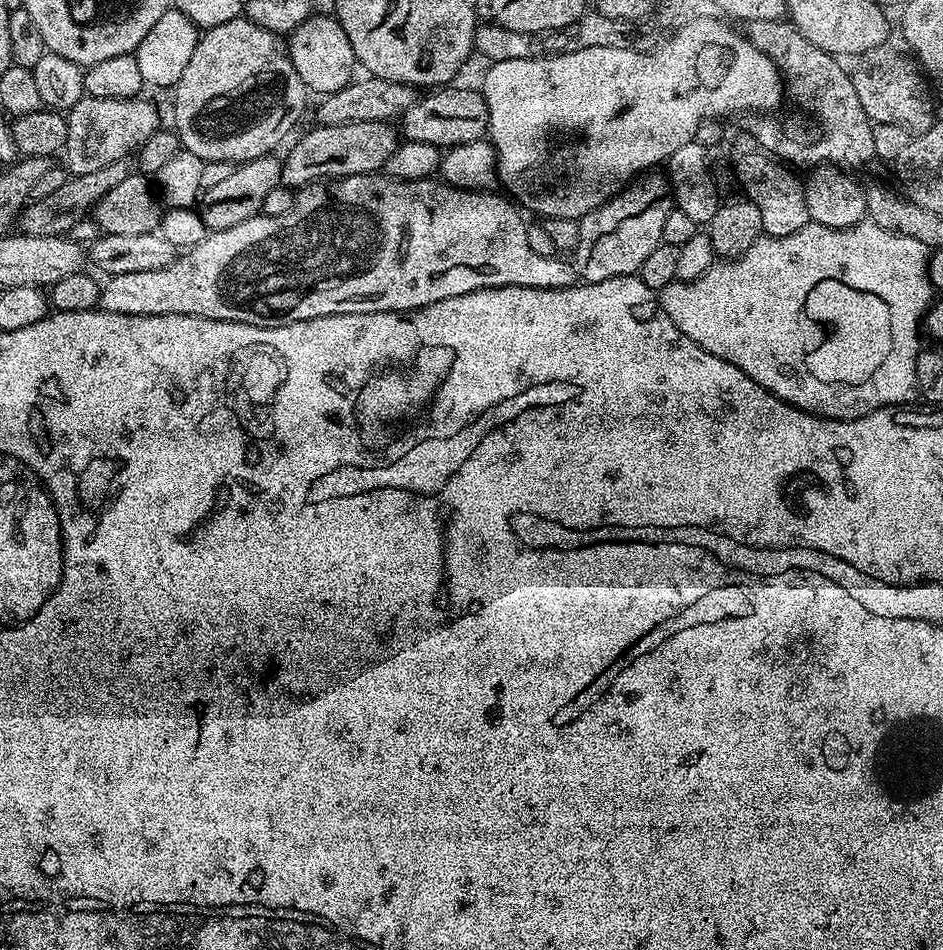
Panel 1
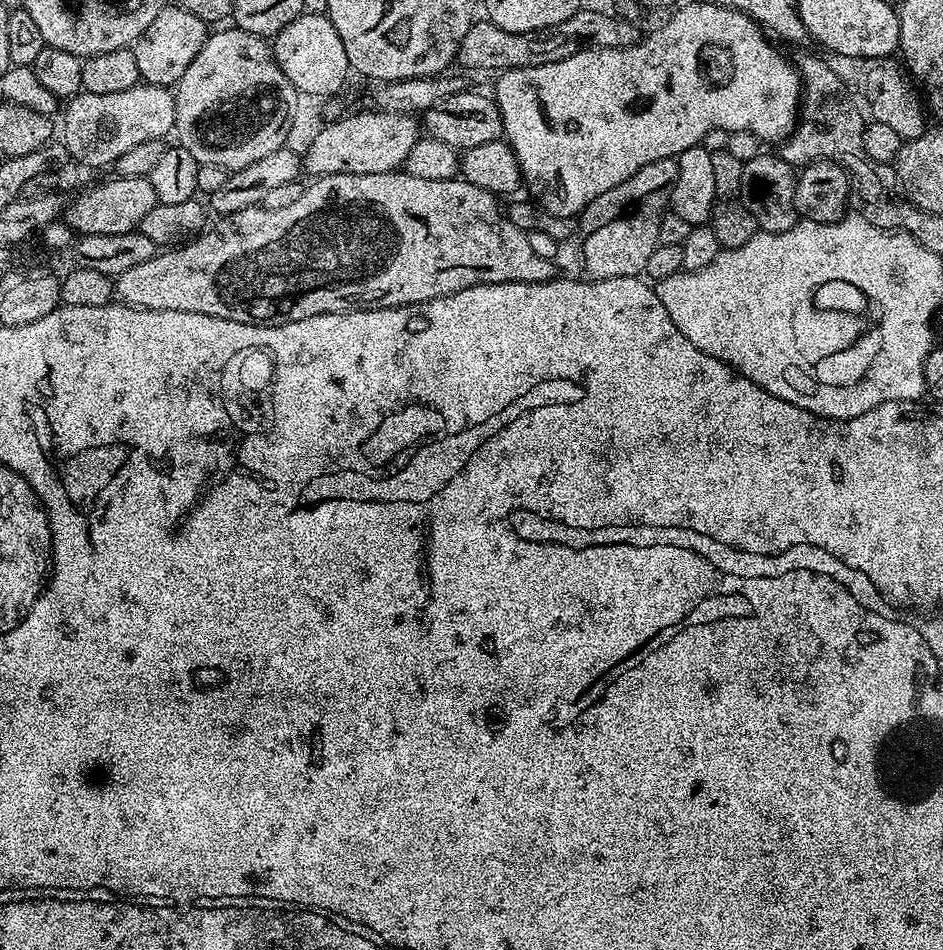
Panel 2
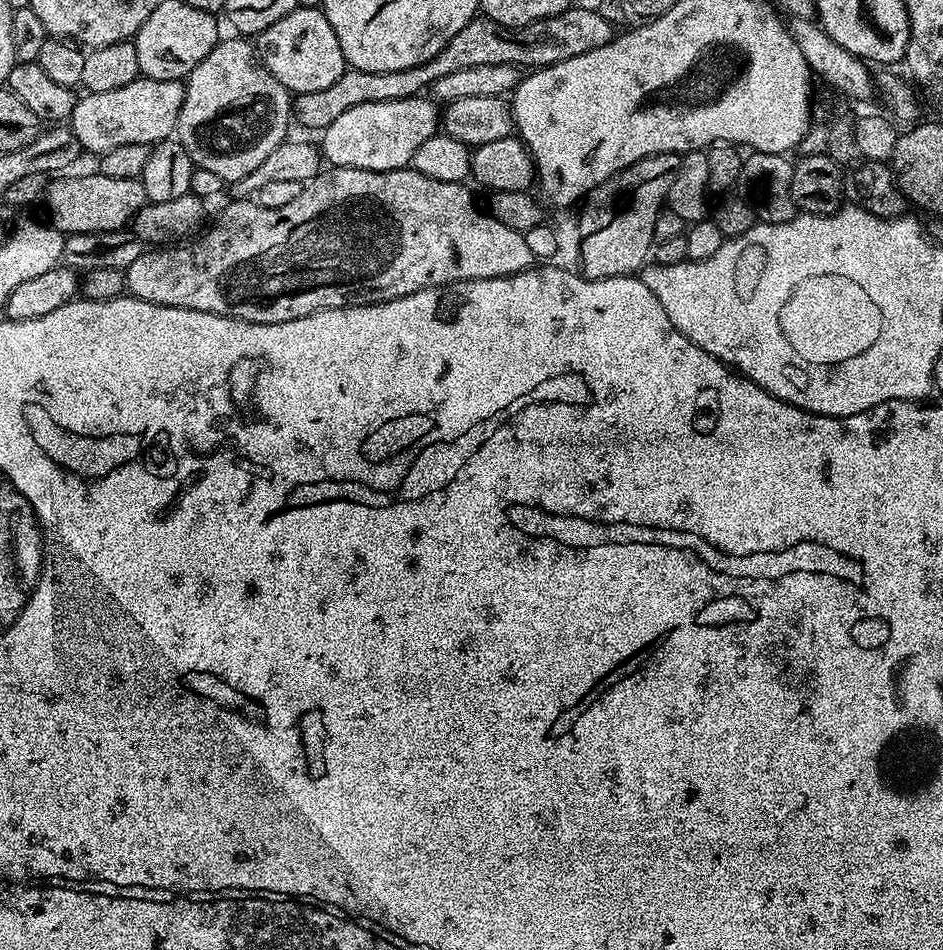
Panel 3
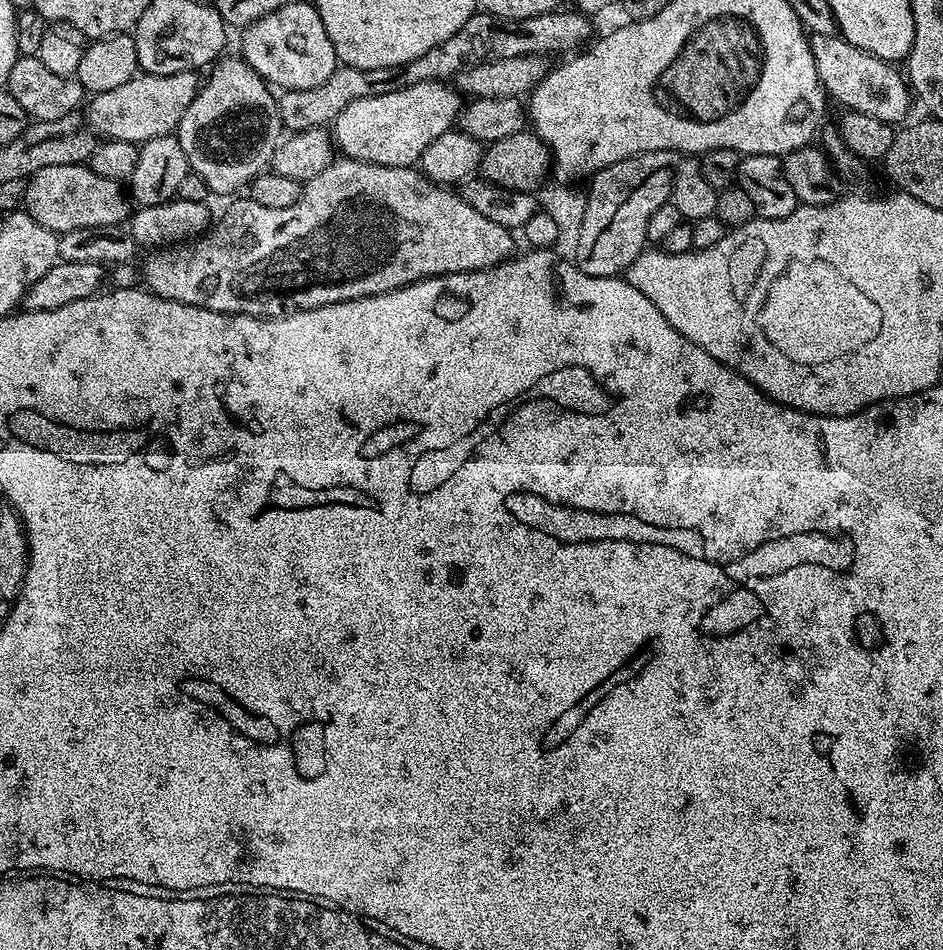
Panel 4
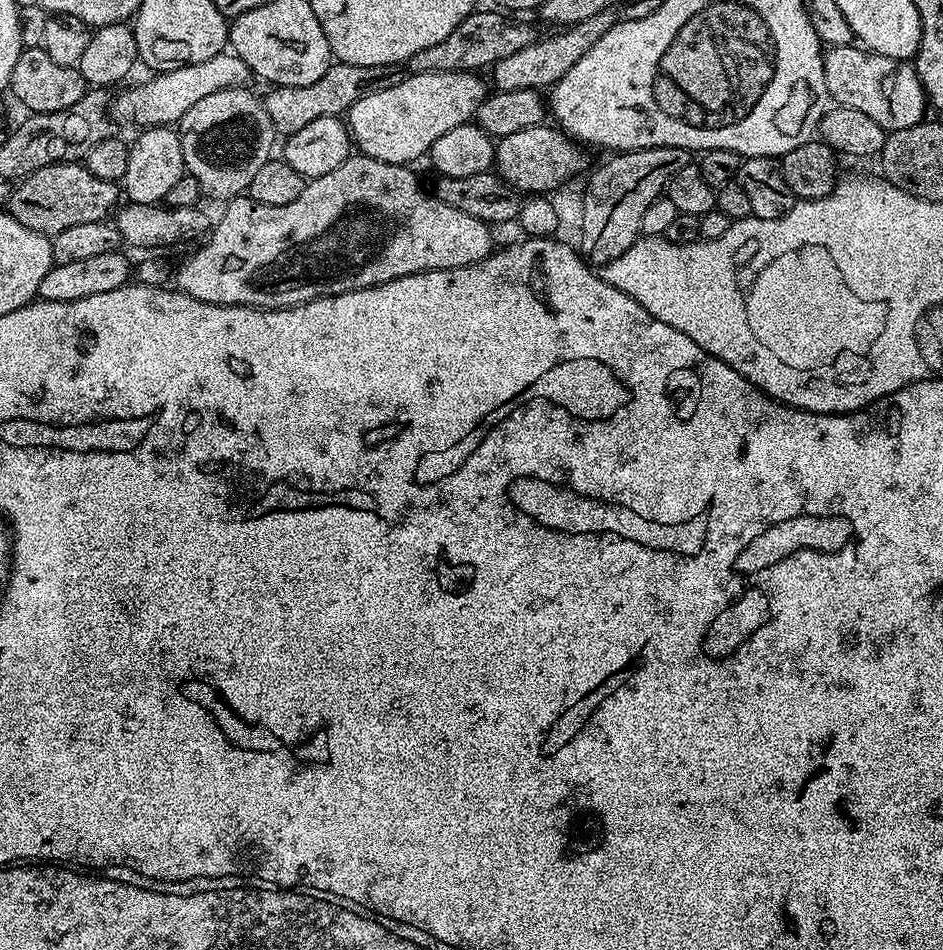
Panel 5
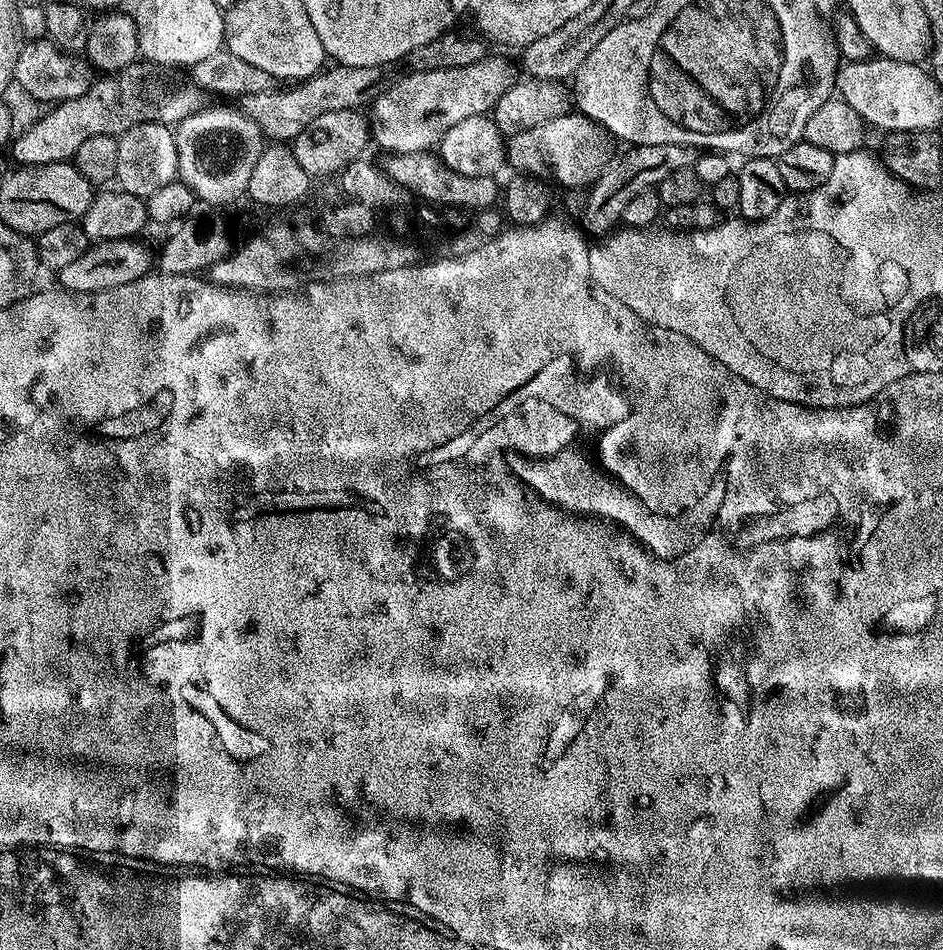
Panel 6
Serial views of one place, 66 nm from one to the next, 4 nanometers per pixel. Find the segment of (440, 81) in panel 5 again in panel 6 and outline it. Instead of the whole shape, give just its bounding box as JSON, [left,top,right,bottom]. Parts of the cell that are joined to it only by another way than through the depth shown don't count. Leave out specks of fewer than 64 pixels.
[370,54,514,154]

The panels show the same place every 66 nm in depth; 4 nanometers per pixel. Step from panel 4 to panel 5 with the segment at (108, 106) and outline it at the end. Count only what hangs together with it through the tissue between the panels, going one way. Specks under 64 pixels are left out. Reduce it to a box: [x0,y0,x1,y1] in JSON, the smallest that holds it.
[110,50,253,129]

